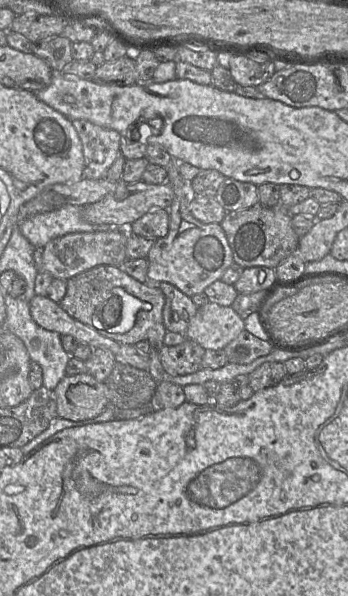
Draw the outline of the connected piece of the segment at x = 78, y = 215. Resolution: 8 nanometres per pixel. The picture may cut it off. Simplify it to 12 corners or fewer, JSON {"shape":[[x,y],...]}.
{"shape":[[65,205],[21,221],[35,247],[72,233],[127,229],[91,224]]}

